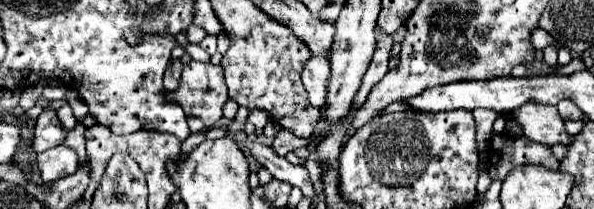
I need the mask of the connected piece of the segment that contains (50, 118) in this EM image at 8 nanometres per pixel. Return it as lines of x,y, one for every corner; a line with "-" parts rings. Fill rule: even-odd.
43,111
37,117
35,123
35,133
33,133
33,151
41,153
51,147
57,147
65,141
67,131
61,127
61,121
57,119
55,111

